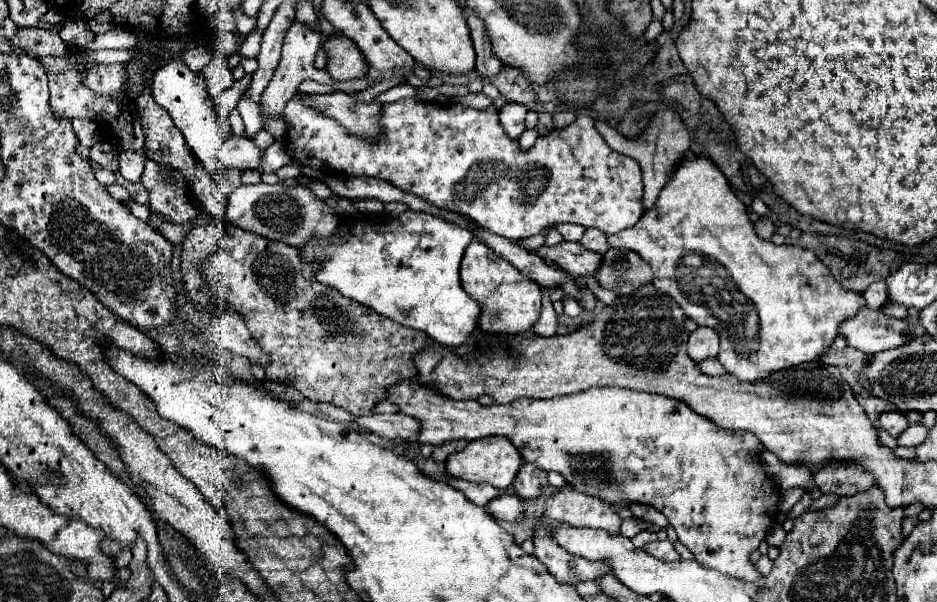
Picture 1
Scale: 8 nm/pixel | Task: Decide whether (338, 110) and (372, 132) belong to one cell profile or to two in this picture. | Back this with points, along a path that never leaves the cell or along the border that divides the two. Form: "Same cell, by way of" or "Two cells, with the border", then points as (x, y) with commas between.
Same cell, by way of (354, 124)

